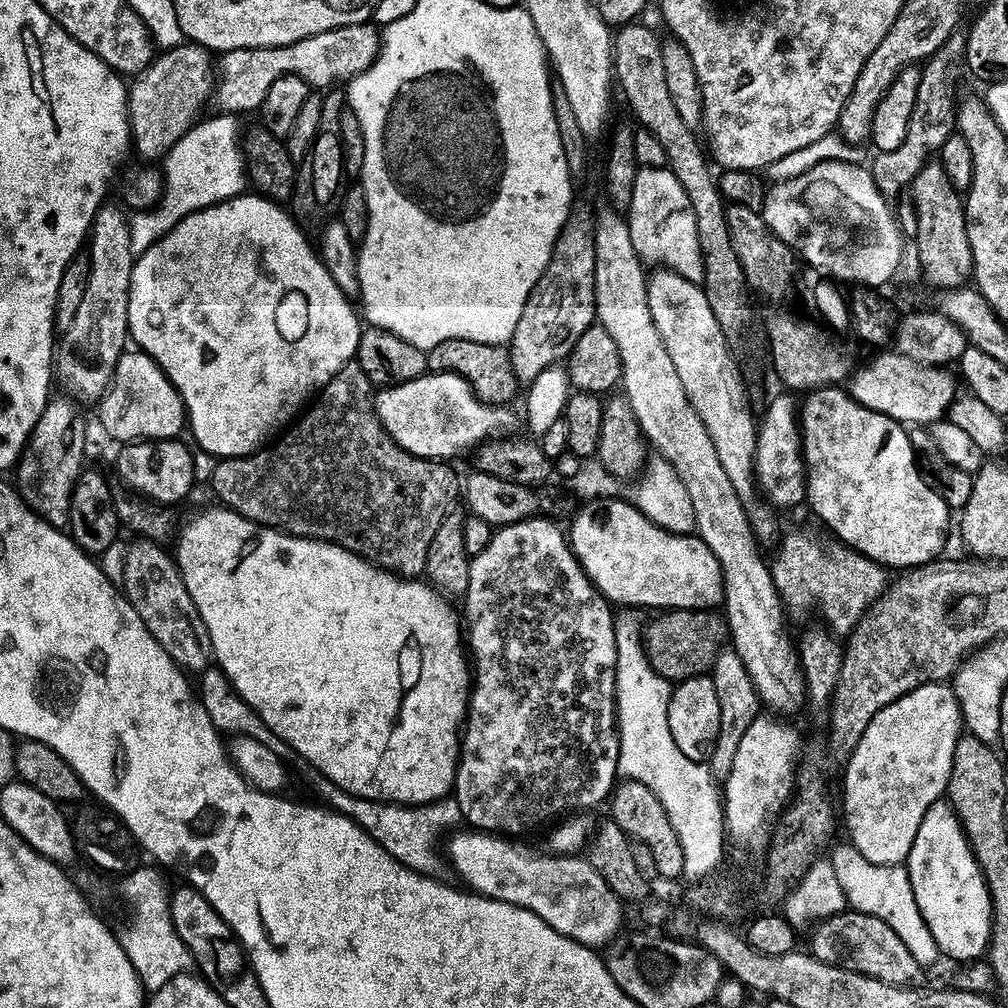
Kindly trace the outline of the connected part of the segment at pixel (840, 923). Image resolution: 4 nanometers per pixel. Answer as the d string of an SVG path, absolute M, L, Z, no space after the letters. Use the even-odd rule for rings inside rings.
M845 910L827 916L813 928L816 929L812 932L810 952L822 962L880 979L899 988L914 988L925 983L925 969L916 961L914 954L906 950L906 942L902 942L902 938L898 938L898 934L894 934L894 930L890 930L882 918L865 912Z

